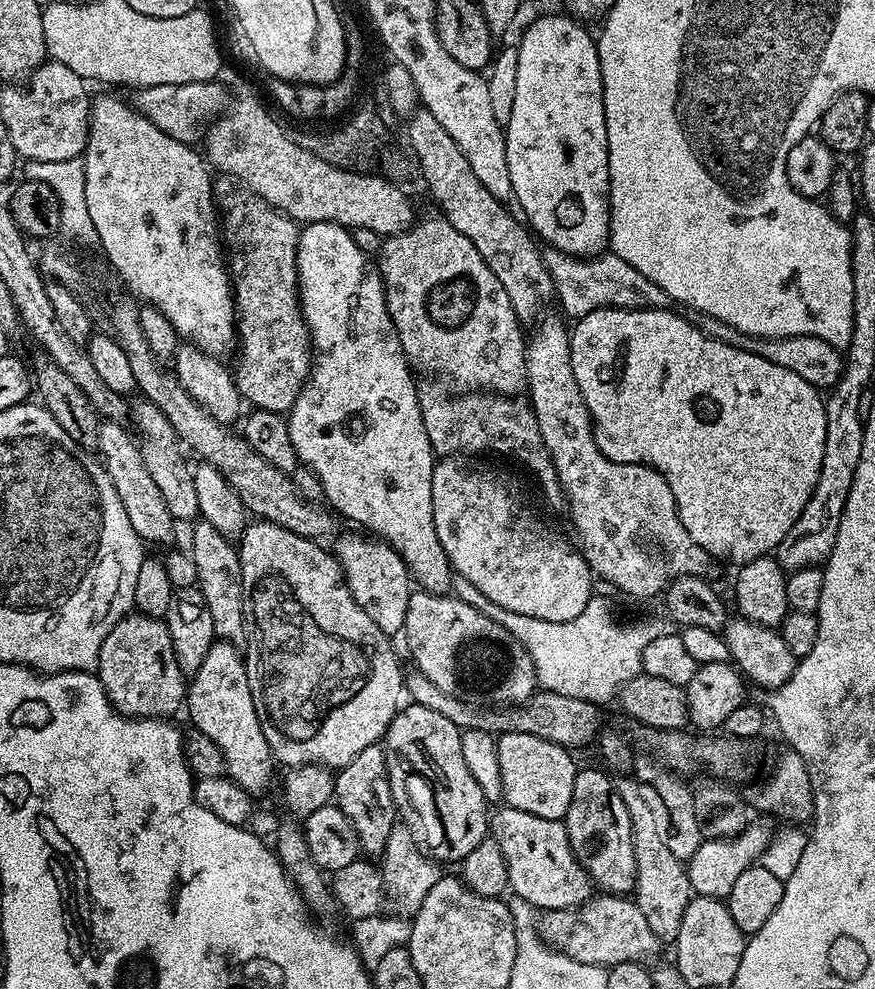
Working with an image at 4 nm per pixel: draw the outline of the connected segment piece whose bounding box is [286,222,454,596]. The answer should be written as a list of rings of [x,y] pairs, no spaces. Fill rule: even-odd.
[[[314,222],[313,224],[303,225],[300,229],[300,241],[298,242],[298,254],[296,255],[296,273],[300,283],[300,309],[304,315],[308,333],[312,335],[314,355],[312,357],[312,372],[308,375],[308,383],[301,390],[292,411],[287,413],[286,416],[288,429],[290,430],[290,442],[294,442],[294,450],[298,454],[301,465],[314,470],[314,474],[318,474],[322,478],[324,500],[341,517],[344,515],[346,519],[361,524],[364,527],[361,529],[367,530],[373,537],[389,544],[402,558],[402,562],[408,567],[413,581],[423,591],[432,592],[436,596],[443,596],[451,589],[454,573],[452,563],[448,561],[446,550],[442,550],[442,542],[438,542],[438,530],[434,530],[434,502],[432,501],[434,453],[430,446],[430,438],[426,438],[426,426],[422,422],[421,393],[416,392],[416,384],[412,381],[413,369],[410,367],[406,354],[402,350],[398,330],[394,330],[394,322],[388,313],[384,280],[380,276],[380,269],[365,252],[358,250],[358,242],[354,242],[349,229],[343,228],[341,224],[335,224],[334,222]]]

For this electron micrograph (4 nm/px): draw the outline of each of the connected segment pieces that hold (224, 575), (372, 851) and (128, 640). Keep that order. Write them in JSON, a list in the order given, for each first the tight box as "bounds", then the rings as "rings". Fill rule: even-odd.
[{"bounds":[190,520,246,645],"rings":[[[206,520],[193,523],[192,548],[190,554],[194,558],[194,566],[198,566],[197,585],[202,597],[206,600],[206,607],[210,610],[210,619],[214,621],[214,630],[217,637],[227,640],[229,644],[243,645],[246,640],[246,625],[244,623],[244,591],[242,590],[242,562],[237,545],[218,534],[218,530]]]},{"bounds":[334,743,398,858],"rings":[[[383,743],[366,746],[366,750],[362,750],[362,754],[356,755],[345,768],[339,769],[335,773],[335,778],[334,803],[336,807],[342,810],[342,814],[346,814],[346,818],[350,818],[350,822],[354,826],[354,832],[358,834],[361,853],[372,858],[379,857],[386,846],[386,838],[390,838],[390,830],[397,827],[398,824],[398,813],[390,790],[390,778],[388,777]]]},{"bounds":[94,614,186,720],"rings":[[[129,614],[123,616],[106,634],[100,657],[94,669],[102,686],[123,716],[134,720],[172,718],[186,704],[186,674],[178,666],[170,630],[158,616]]]}]

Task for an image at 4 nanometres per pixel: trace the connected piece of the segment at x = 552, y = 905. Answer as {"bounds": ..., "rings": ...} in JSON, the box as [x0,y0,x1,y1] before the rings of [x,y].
{"bounds":[490,806,594,912],"rings":[[[507,806],[501,807],[500,813],[493,815],[490,820],[491,839],[502,846],[502,854],[506,858],[508,870],[508,887],[513,893],[521,895],[537,910],[553,912],[563,908],[579,909],[593,895],[594,885],[588,879],[586,870],[576,860],[572,853],[572,847],[566,834],[566,826],[563,820],[551,820],[550,818],[538,818],[534,814],[526,814],[526,810],[514,810]]]}

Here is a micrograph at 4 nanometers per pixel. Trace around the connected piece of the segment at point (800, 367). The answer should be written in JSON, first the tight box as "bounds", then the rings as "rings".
{"bounds":[694,314,844,390],"rings":[[[703,314],[697,315],[694,323],[697,328],[702,329],[715,340],[721,340],[735,348],[758,354],[778,366],[786,366],[786,370],[794,370],[794,374],[798,374],[798,378],[806,378],[806,382],[810,382],[815,388],[821,390],[831,389],[833,384],[840,381],[840,375],[844,372],[844,357],[841,349],[835,348],[833,344],[828,344],[820,338],[813,336],[782,336],[779,338],[747,336],[745,332],[740,332],[734,326]]]}

